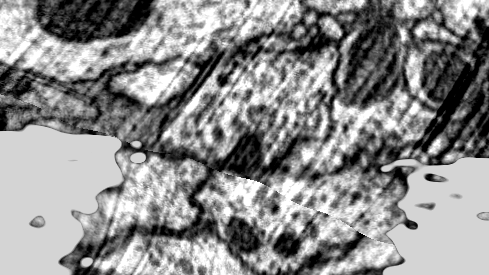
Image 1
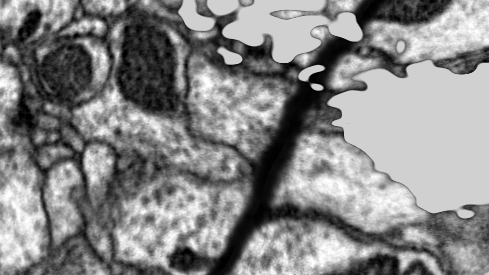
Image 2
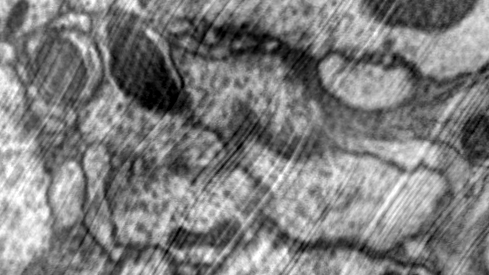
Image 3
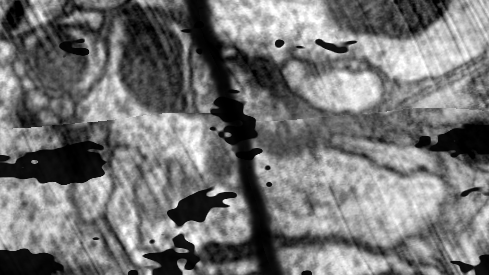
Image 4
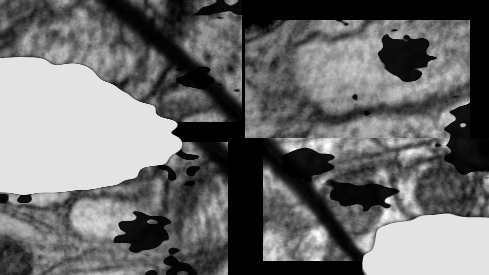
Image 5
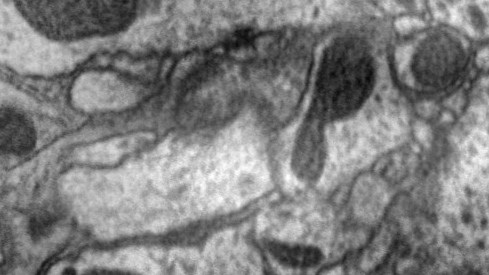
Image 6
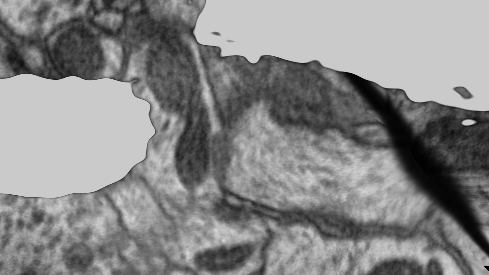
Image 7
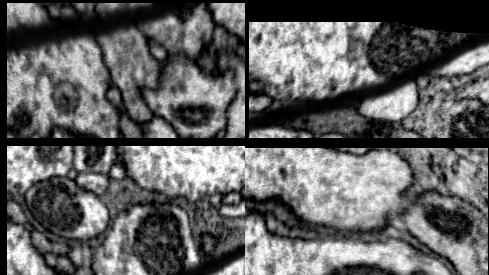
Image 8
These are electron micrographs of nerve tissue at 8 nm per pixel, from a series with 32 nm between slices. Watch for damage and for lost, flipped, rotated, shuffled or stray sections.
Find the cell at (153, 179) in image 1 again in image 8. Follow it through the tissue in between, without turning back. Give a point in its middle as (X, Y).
(252, 153)

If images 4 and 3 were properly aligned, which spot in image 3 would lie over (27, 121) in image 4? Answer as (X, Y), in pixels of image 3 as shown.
(33, 126)

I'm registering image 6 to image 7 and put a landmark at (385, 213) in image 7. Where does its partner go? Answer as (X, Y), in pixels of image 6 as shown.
(134, 226)

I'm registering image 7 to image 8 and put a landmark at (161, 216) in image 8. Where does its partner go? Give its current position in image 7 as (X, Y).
(171, 48)

